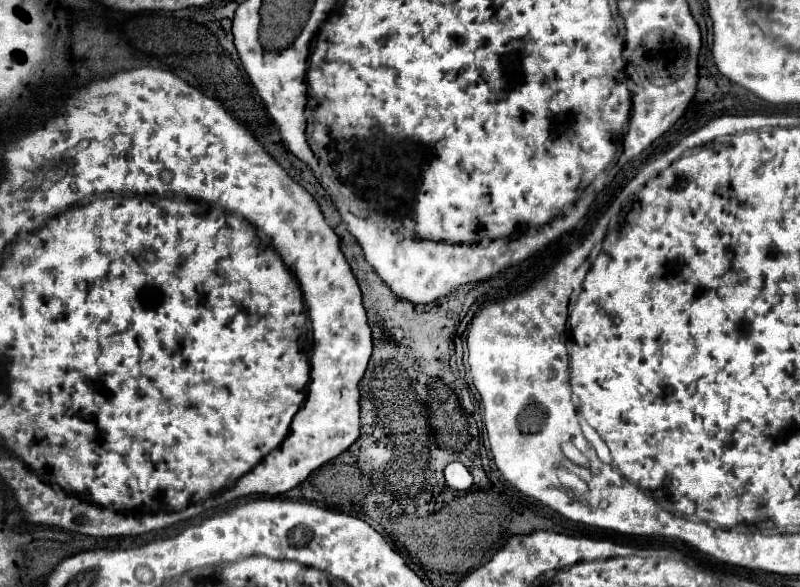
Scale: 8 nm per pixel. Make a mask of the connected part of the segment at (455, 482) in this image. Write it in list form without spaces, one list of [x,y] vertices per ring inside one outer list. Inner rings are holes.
[[[460,461],[448,463],[444,469],[444,477],[452,489],[470,489],[472,487],[472,475],[466,469],[466,465],[462,465]]]

